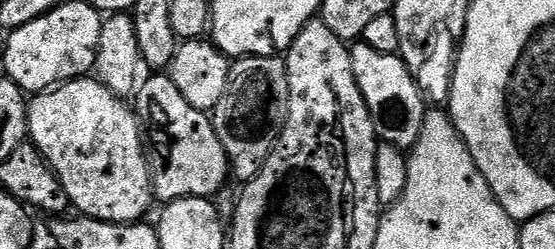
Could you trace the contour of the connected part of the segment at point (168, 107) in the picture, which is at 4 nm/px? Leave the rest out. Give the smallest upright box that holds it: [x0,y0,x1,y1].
[136,73,230,204]

